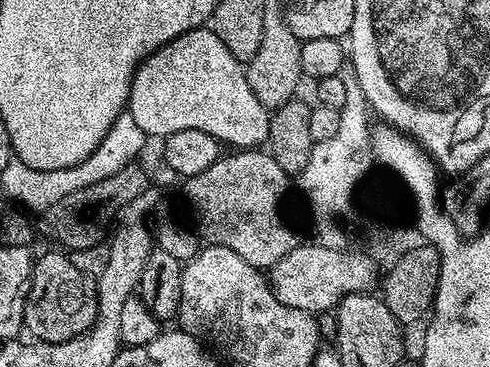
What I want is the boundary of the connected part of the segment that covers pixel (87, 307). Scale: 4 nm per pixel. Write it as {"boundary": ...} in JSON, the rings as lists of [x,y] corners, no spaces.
{"boundary":[[[63,251],[43,253],[34,258],[29,288],[23,302],[23,329],[36,341],[61,343],[81,335],[95,324],[99,316],[99,295],[92,278],[73,267]]]}

